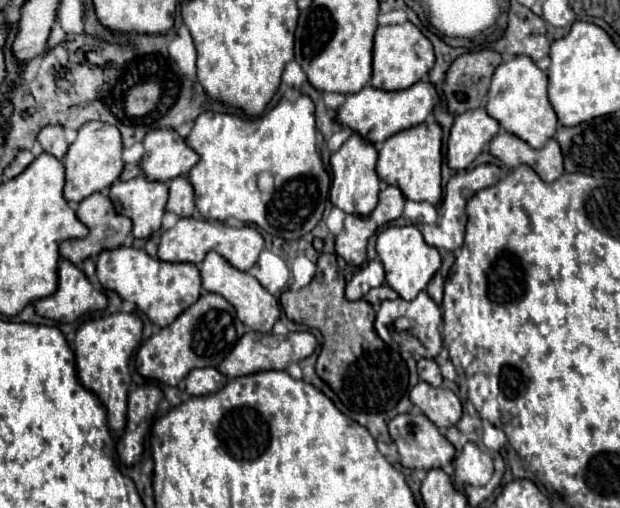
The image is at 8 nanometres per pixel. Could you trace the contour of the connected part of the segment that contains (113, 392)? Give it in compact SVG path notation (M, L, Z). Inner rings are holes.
M112 313L108 317L86 321L74 339L76 371L80 383L96 393L108 411L108 425L112 431L122 431L126 427L126 399L130 387L130 355L142 339L142 321L134 313Z

